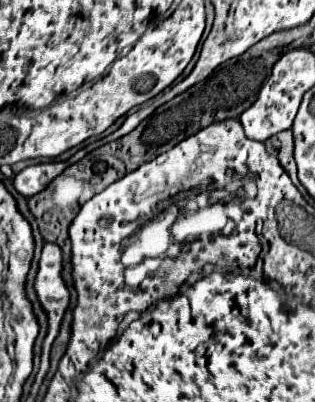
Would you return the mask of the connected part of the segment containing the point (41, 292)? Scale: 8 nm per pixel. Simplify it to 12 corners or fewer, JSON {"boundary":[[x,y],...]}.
{"boundary":[[42,249],[34,289],[50,319],[42,361],[50,361],[70,291],[62,249]]}

